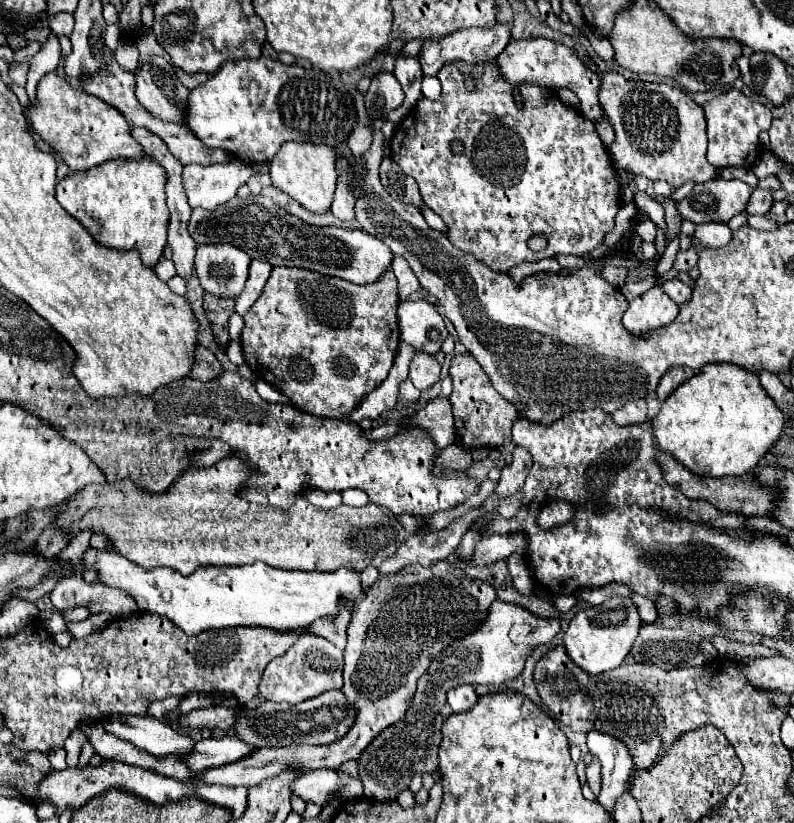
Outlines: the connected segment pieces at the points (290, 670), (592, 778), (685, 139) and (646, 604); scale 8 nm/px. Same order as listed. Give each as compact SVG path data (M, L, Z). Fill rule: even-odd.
M303 632L299 640L279 658L273 658L259 684L259 692L271 702L299 704L303 700L315 698L327 690L341 690L343 686L343 652L329 640Z
M593 756L593 760L589 762L589 766L587 766L587 784L591 786L591 790L593 790L593 794L597 796L599 794L599 790L601 790L601 764L599 764L599 760Z
M607 72L601 80L599 102L615 130L609 156L617 170L633 170L651 180L665 180L675 188L685 182L707 182L717 178L717 168L705 158L707 134L705 114L683 90L669 84L625 80L619 72Z
M633 594L633 596L631 596L631 600L639 606L639 614L641 614L641 618L643 618L643 622L645 622L645 624L653 624L655 620L659 620L657 610L655 610L655 604L653 604L651 600L643 598L641 594Z

